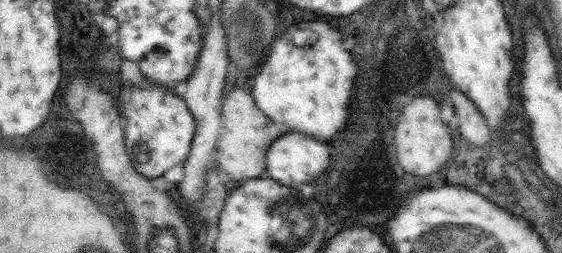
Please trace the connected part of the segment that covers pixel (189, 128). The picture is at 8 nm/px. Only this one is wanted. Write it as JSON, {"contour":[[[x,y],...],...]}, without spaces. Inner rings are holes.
{"contour":[[[148,79],[144,82],[148,82],[148,88],[142,88],[142,83],[126,83],[122,86],[122,89],[130,89],[130,102],[122,102],[120,96],[120,111],[126,152],[131,165],[148,179],[156,179],[162,177],[176,163],[183,163],[188,159],[195,134],[195,119],[177,88]]]}

